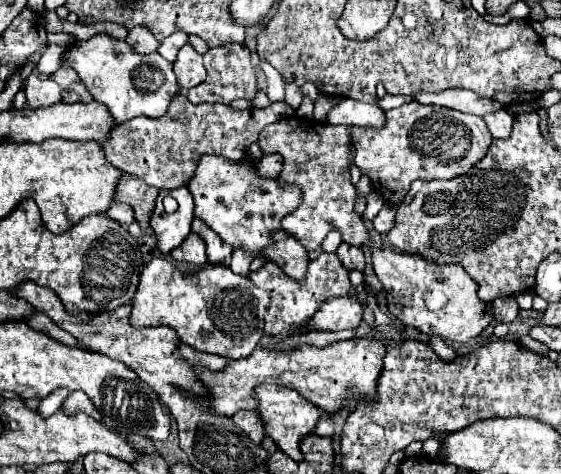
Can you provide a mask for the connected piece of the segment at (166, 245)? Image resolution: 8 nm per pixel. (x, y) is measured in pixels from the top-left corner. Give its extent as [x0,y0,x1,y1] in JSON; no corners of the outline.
[150,187,194,255]

